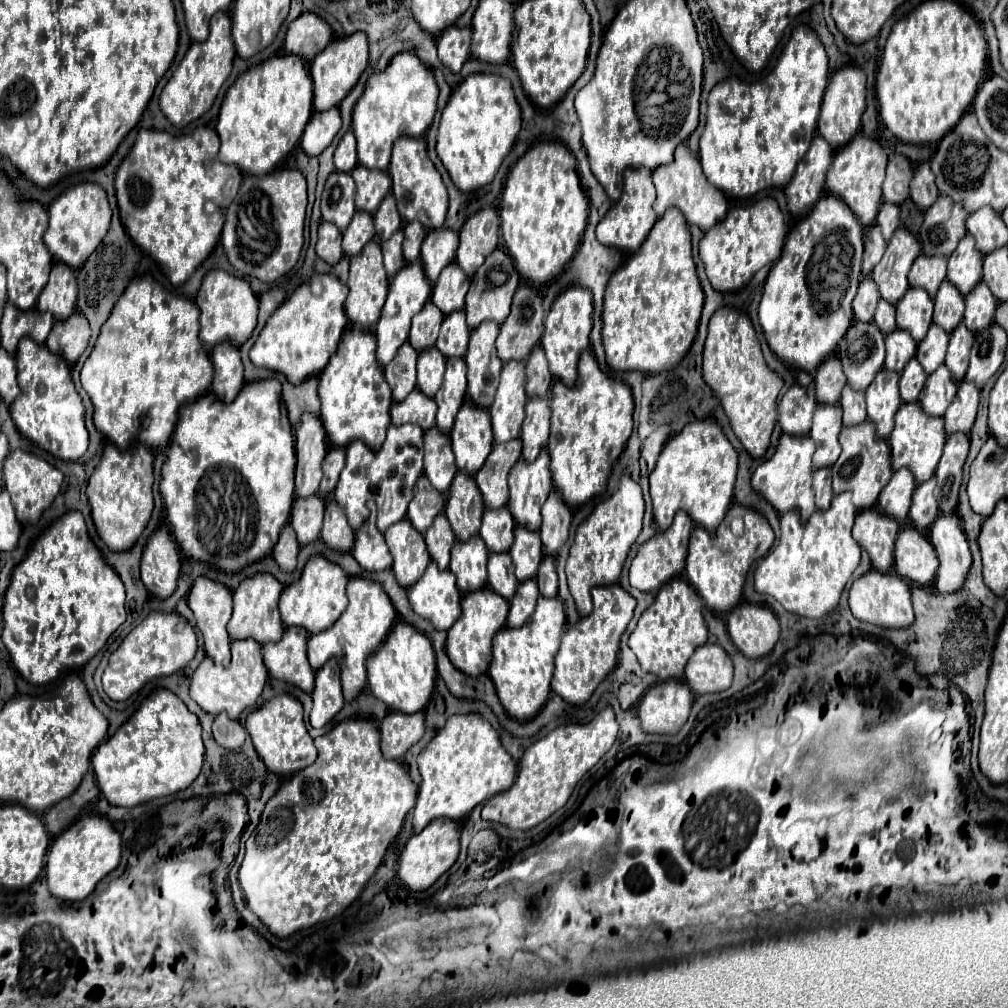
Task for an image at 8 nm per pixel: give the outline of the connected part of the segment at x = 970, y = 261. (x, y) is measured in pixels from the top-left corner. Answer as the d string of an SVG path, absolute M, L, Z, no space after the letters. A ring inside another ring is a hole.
M967 233L949 257L947 279L959 289L961 295L967 295L981 281L981 265L983 253L975 247L975 239Z

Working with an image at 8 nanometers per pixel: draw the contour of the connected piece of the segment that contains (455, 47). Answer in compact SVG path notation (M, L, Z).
M451 25L439 37L439 43L437 43L439 59L453 73L459 73L463 63L469 59L469 45L471 45L471 29Z

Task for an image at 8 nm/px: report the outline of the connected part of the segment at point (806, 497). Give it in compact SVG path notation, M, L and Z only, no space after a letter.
M781 435L773 457L767 459L765 463L761 463L755 469L755 473L751 477L753 489L759 495L763 495L779 513L787 513L791 509L799 509L801 521L805 521L815 511L813 489L811 489L811 475L813 475L811 457L813 457L813 453L815 453L815 443L813 443L813 439L809 435L805 435L805 437Z

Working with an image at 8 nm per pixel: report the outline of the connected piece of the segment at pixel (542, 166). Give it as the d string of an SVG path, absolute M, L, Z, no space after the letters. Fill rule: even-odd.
M541 141L517 159L501 197L501 235L517 271L537 283L557 277L575 255L589 215L589 197L581 187L577 163L563 143Z

